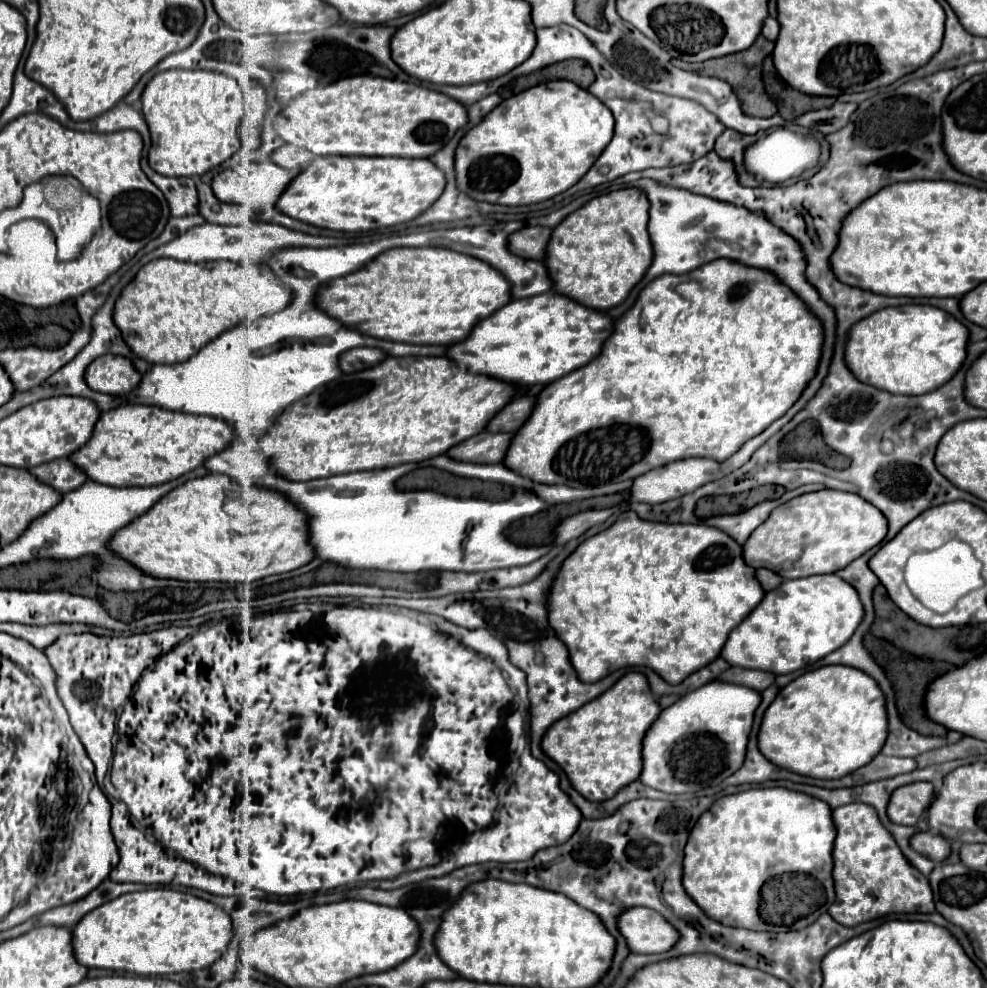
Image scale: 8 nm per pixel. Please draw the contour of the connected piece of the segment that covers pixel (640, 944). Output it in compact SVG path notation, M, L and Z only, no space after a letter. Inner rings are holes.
M646 907L624 911L618 919L618 927L632 953L666 953L680 941L680 933L676 933L660 913Z

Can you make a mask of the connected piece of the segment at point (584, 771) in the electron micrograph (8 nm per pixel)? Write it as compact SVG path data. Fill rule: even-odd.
M630 671L604 695L596 697L576 713L556 721L542 739L544 753L568 775L574 789L588 801L612 799L624 785L642 773L642 741L658 719L662 707L650 691L646 675Z

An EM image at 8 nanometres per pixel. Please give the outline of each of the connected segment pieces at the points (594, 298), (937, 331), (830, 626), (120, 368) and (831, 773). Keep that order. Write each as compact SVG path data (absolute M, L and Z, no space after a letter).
M638 187L618 189L600 197L594 197L584 207L568 215L554 231L552 239L546 249L546 267L550 273L550 279L554 281L556 293L566 293L570 299L576 299L578 303L592 307L592 309L610 309L616 307L626 299L626 295L632 291L632 287L644 277L652 263L652 243L648 233L648 209L650 201L646 193Z
M932 305L886 307L850 329L846 363L858 381L894 395L924 395L948 383L962 367L968 329L950 313Z
M810 575L802 579L786 579L778 589L766 593L762 603L736 629L732 629L720 655L736 667L770 671L774 675L792 673L796 669L802 669L806 659L816 661L840 649L854 635L862 619L864 609L860 605L860 597L856 589L848 585L848 581L840 581L840 577L836 575Z
M104 355L86 369L86 381L94 391L108 395L126 395L134 391L142 381L142 373L136 371L128 357Z
M826 665L816 671L800 675L798 679L780 689L778 697L764 713L758 735L758 747L768 761L782 769L816 779L840 779L868 765L882 751L886 737L888 737L886 697L884 693L880 693L876 681L872 681L868 673L860 673L860 669L852 669L846 665Z

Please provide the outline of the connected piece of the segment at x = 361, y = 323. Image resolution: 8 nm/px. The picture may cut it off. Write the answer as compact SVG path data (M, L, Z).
M396 247L384 251L360 271L322 285L316 301L330 317L378 339L416 345L454 345L468 339L482 319L512 301L508 299L508 289L508 281L504 281L496 269L484 265L484 261L476 257L468 257L466 253L456 253L444 247Z

